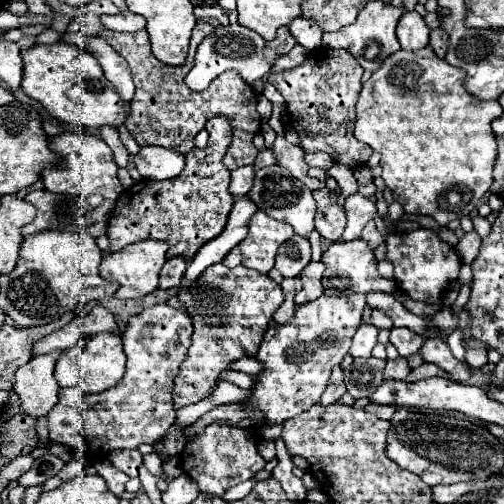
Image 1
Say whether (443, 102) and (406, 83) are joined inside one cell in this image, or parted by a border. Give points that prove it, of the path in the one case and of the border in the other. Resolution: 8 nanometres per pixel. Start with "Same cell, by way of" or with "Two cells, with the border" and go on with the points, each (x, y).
Same cell, by way of (425, 96)

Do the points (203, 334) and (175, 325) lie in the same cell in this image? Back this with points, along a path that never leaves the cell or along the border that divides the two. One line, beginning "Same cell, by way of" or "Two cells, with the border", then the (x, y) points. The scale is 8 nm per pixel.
Two cells, with the border (174, 382), (174, 378), (178, 375), (180, 366), (186, 359), (186, 354), (188, 354), (191, 346), (193, 326), (187, 312)

